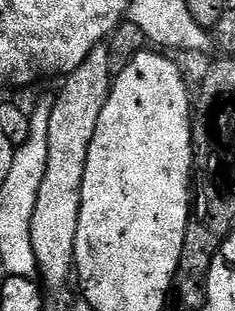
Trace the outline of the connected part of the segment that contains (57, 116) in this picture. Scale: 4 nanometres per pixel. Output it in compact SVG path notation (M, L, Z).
M107 46L95 47L90 57L61 82L64 84L60 96L50 107L50 157L46 161L46 177L42 177L42 189L38 189L34 221L30 223L38 275L49 292L62 290L74 279L74 241L78 237L78 213L82 209L82 179L86 177L86 157L90 153L90 141L94 141L98 117L102 117L102 109L110 97L114 78L112 63L114 59Z

